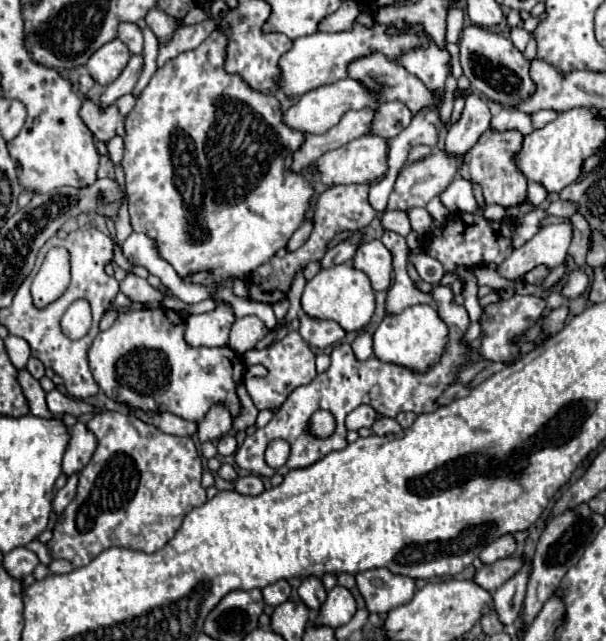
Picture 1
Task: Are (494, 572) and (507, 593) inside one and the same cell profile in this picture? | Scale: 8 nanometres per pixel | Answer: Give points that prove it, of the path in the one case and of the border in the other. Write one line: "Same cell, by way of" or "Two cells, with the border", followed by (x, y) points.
Two cells, with the border (493, 592), (497, 591), (503, 583), (506, 583), (519, 571), (522, 567), (522, 558)

